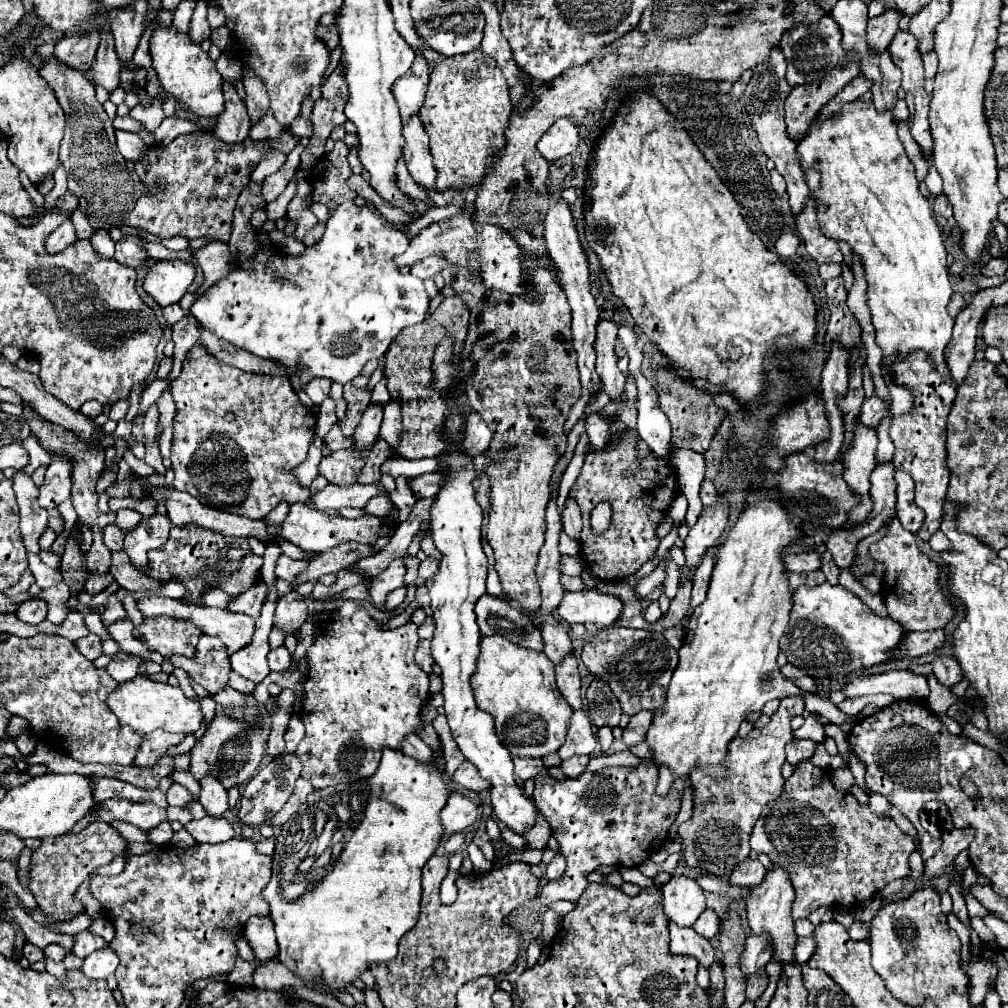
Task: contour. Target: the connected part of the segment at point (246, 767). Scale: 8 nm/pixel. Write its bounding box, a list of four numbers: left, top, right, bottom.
[191,713,269,789]

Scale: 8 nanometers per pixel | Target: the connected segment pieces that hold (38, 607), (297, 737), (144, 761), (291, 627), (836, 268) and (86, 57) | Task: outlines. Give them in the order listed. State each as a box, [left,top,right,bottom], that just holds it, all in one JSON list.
[[15,599,47,625],[285,715,305,753],[133,731,185,767],[273,591,309,633],[819,263,841,281],[53,29,99,71]]

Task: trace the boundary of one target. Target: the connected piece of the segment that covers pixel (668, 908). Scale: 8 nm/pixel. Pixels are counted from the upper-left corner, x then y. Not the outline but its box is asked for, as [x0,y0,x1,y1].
[663,875,705,927]

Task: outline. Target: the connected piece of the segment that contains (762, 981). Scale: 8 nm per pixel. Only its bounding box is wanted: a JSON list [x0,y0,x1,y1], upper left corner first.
[747,971,767,1001]

